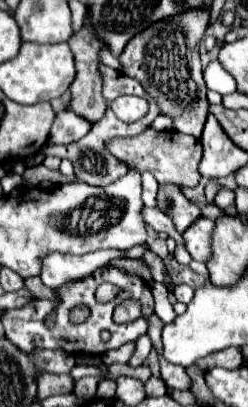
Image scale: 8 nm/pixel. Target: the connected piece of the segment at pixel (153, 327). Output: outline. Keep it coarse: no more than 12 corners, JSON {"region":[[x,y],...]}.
{"region":[[156,314],[148,316],[148,336],[160,356],[160,334],[164,322]]}

